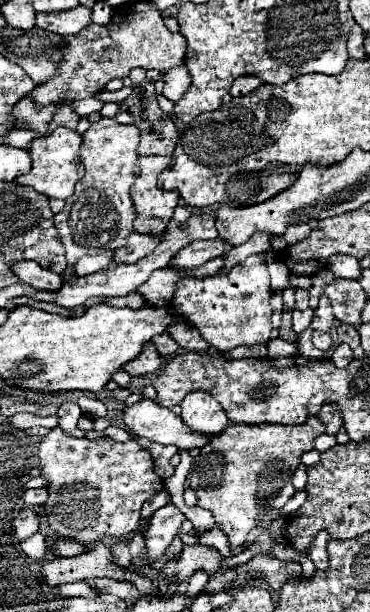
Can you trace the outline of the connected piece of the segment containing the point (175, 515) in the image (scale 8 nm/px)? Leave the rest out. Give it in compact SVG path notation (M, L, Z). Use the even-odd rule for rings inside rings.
M169 501L165 507L157 509L149 521L149 531L145 533L145 545L149 549L149 563L153 563L175 539L181 529L185 515Z

